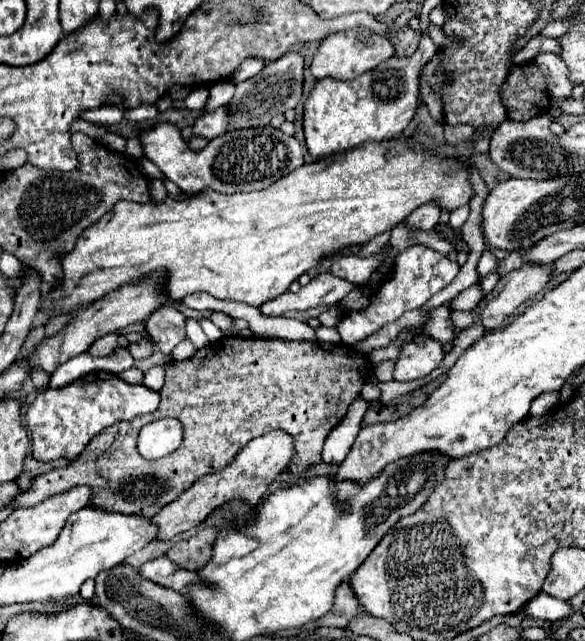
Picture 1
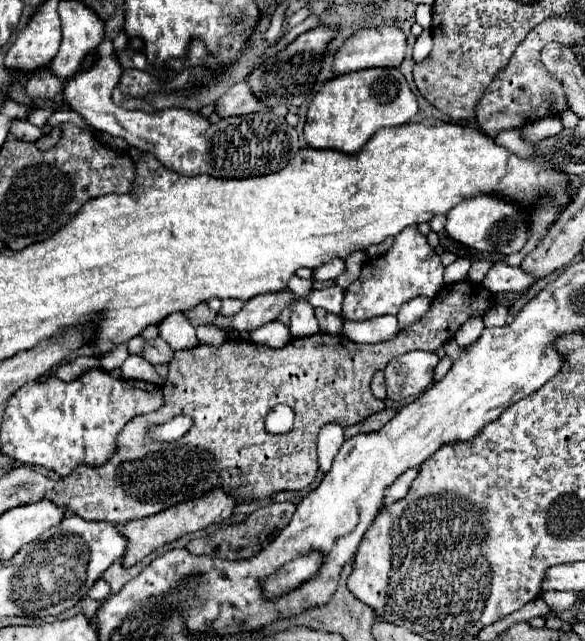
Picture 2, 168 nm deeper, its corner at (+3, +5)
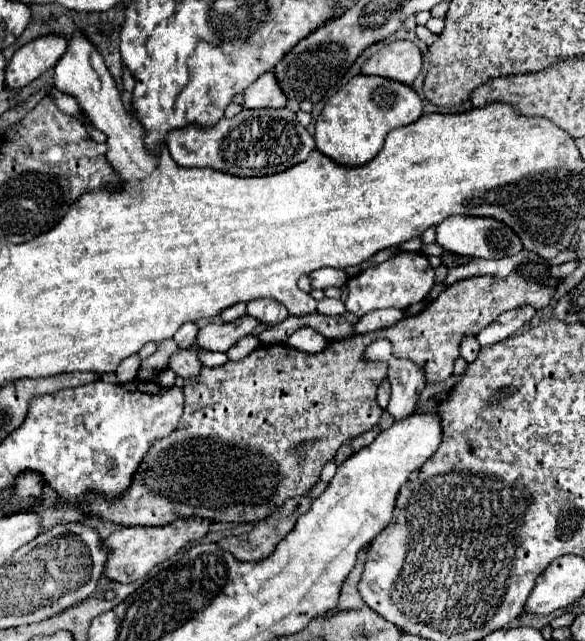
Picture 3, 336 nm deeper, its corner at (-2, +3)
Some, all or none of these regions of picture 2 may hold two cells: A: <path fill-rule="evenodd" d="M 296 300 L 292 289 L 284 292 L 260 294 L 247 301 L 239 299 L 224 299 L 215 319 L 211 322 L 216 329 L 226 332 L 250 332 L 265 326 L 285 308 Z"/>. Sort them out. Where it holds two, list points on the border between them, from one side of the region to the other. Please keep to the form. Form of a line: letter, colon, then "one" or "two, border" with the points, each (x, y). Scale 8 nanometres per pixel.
A: two, border (245, 301), (242, 307), (230, 316), (219, 313)

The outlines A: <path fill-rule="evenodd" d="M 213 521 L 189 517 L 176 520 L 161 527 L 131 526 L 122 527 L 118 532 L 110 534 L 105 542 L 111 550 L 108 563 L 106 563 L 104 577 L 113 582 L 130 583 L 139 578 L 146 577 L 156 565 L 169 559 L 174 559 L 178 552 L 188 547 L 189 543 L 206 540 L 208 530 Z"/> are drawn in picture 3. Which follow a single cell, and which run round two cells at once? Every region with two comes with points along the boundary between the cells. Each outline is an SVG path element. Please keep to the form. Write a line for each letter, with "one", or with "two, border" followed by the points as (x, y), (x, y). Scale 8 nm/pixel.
A: one

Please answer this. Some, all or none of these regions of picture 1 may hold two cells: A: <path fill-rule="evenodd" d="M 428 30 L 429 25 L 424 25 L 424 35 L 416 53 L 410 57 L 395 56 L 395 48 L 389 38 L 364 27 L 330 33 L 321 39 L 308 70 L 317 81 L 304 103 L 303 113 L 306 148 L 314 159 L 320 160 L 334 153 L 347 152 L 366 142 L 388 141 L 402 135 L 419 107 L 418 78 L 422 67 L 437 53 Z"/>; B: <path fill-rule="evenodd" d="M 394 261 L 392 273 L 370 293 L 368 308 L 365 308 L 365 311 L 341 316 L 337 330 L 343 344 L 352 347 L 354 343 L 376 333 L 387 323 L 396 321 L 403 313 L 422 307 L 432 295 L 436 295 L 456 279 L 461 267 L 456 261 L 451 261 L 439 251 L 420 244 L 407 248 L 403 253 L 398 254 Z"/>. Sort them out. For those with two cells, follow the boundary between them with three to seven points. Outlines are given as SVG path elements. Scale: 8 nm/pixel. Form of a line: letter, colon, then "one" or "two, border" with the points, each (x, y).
A: two, border (394, 56), (386, 58), (378, 65), (351, 79), (325, 77), (317, 80)
B: one

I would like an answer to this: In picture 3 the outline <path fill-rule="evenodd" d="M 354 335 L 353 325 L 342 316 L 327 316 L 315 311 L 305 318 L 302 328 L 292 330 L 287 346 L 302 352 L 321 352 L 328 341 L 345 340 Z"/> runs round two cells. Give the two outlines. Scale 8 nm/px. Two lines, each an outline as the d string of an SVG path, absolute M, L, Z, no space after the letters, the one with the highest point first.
M315 311L307 315L305 324L323 334L329 341L345 340L354 335L353 325L342 316L327 316Z
M302 323L302 328L298 332L296 332L296 329L292 330L291 336L289 336L289 340L285 344L295 348L295 350L315 353L321 352L328 345L328 341L323 334Z

